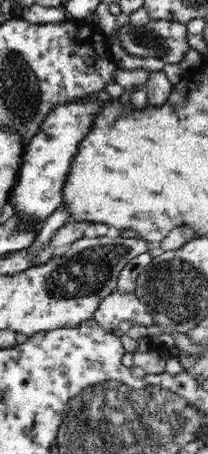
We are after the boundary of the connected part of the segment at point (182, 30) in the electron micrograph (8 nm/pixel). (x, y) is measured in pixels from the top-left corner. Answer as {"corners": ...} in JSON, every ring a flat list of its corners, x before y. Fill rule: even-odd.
{"corners":[[131,20,123,27,115,30,119,35,120,46,128,53,140,57,154,57,154,59,162,59,164,63,180,63,184,59,184,55,190,51,190,43,188,43,188,29,186,24,182,22,166,21,166,20,149,20,145,25,135,25]]}

